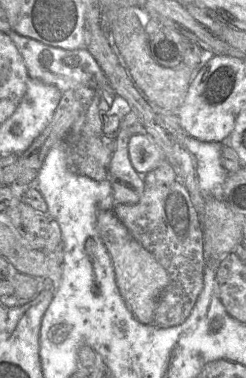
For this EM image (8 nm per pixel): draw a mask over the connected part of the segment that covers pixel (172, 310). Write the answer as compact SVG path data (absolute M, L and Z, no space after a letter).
M177 180L160 187L146 187L138 203L117 204L113 211L133 238L155 257L169 276L169 282L158 298L152 324L147 325L170 328L182 324L190 316L203 289L206 266L200 215L192 203L188 190Z

